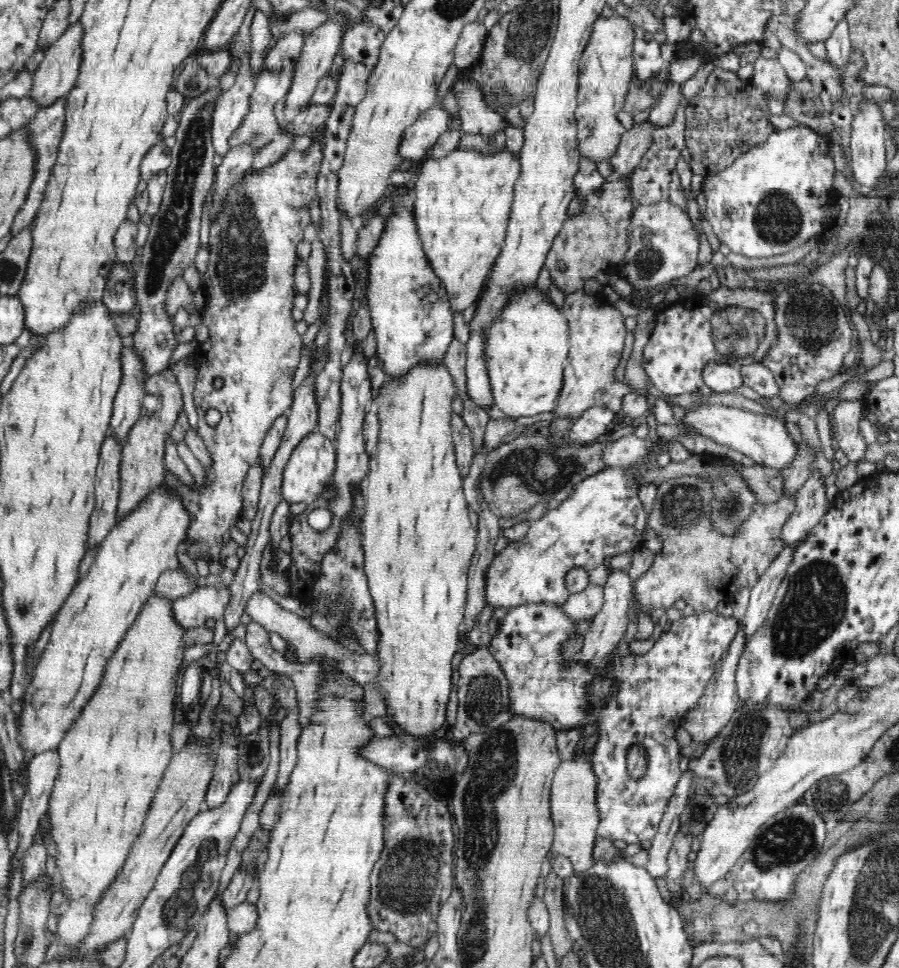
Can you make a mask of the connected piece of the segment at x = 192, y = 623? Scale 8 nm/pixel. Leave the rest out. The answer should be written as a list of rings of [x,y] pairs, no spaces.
[[[205,586],[171,602],[173,617],[183,628],[205,626],[206,620],[220,620],[230,606],[229,586]]]

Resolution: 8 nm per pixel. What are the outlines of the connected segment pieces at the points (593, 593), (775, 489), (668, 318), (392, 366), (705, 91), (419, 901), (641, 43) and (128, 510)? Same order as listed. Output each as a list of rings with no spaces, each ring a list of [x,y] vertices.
[[[589,584],[582,590],[582,592],[576,593],[576,594],[571,594],[568,597],[568,600],[564,602],[563,604],[556,604],[558,607],[562,607],[562,611],[568,615],[571,619],[576,619],[576,620],[590,620],[594,618],[599,612],[600,609],[602,608],[603,605],[603,586],[596,586],[593,584]]]
[[[733,462],[734,467],[742,473],[754,495],[761,498],[765,503],[782,502],[784,498],[784,477],[782,470],[774,467],[759,465],[744,466]]]
[[[723,284],[708,296],[694,295],[684,298],[664,309],[655,311],[655,327],[643,348],[643,367],[654,387],[664,395],[682,395],[705,390],[702,370],[708,364],[730,366],[761,363],[761,358],[772,345],[776,345],[777,326],[773,307],[773,292],[753,288],[726,288]]]
[[[405,188],[399,189],[397,197],[393,199],[394,207],[392,208],[393,213],[385,220],[383,231],[380,235],[380,240],[378,244],[373,248],[373,251],[369,254],[368,259],[368,286],[366,288],[366,294],[364,300],[367,301],[367,307],[372,319],[372,328],[374,330],[374,336],[376,337],[376,352],[378,357],[378,363],[384,371],[386,382],[402,382],[405,375],[409,374],[417,365],[438,366],[443,364],[444,354],[448,348],[448,344],[452,342],[454,337],[454,320],[452,319],[453,314],[451,311],[450,301],[448,300],[446,290],[444,290],[444,285],[441,284],[439,278],[435,275],[435,272],[430,268],[428,259],[426,258],[425,252],[423,251],[423,244],[418,236],[418,229],[416,226],[416,221],[414,220],[414,202],[410,201],[408,193]]]
[[[715,67],[700,91],[685,107],[685,147],[681,150],[692,173],[707,179],[731,166],[753,146],[764,144],[777,130],[769,121],[770,112],[764,97],[752,78],[741,79],[736,72]]]
[[[396,774],[385,792],[384,850],[370,877],[368,917],[374,929],[391,933],[420,950],[431,937],[428,924],[437,920],[455,885],[455,827],[448,800],[434,798],[410,776]]]
[[[633,24],[635,42],[633,43],[633,76],[638,83],[643,83],[664,68],[664,60],[660,55],[660,46],[656,41],[644,40],[645,30]]]
[[[172,370],[149,376],[145,383],[145,394],[156,395],[160,404],[152,413],[142,413],[136,424],[132,426],[120,460],[119,481],[120,492],[118,500],[117,522],[129,516],[149,496],[154,488],[158,488],[165,479],[164,450],[169,433],[176,425],[180,412],[183,411],[183,393],[177,377]]]

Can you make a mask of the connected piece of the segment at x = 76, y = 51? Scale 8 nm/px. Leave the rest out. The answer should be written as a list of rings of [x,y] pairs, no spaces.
[[[80,20],[69,28],[60,36],[60,39],[49,46],[45,52],[44,60],[38,65],[33,73],[32,88],[28,97],[33,100],[40,109],[54,104],[58,98],[67,96],[72,90],[77,76],[79,75],[79,68],[82,54],[82,38],[84,38],[84,31]]]

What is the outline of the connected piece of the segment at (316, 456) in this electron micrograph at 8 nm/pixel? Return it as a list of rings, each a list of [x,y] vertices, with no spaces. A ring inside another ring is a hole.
[[[318,431],[308,434],[293,449],[284,472],[282,472],[282,490],[281,497],[289,504],[304,502],[312,503],[321,497],[321,492],[328,486],[332,474],[335,473],[336,466],[336,450],[333,443]]]

